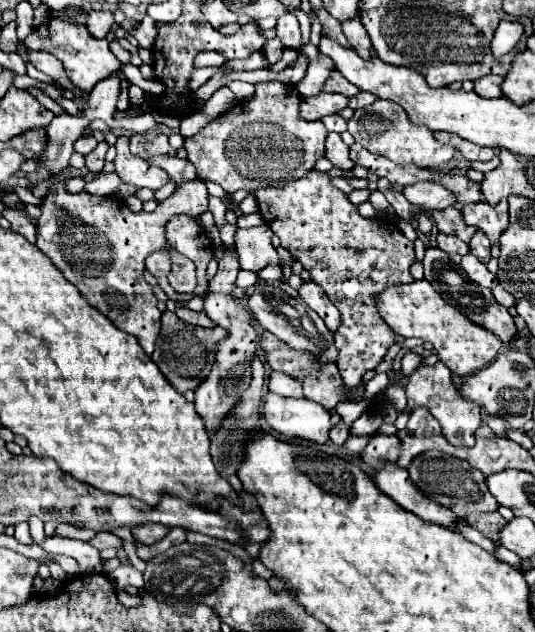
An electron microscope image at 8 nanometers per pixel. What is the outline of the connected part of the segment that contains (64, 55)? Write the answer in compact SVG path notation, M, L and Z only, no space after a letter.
M54 19L54 21L50 21L50 37L42 39L36 31L32 31L26 37L26 47L30 51L48 51L54 57L58 57L62 61L64 71L68 73L70 81L84 93L90 93L98 81L120 73L120 61L108 49L108 41L106 39L94 39L84 25Z

